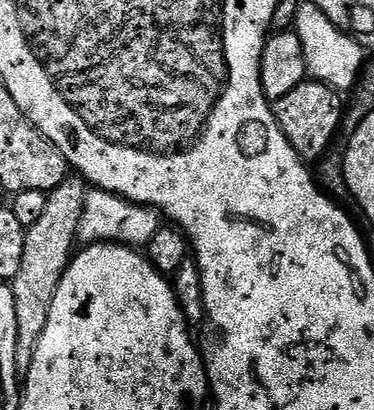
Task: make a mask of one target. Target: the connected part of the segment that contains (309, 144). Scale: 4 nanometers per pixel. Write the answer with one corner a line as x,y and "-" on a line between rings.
306,78
301,84
294,86
290,94
275,101
274,111
278,126
282,126
282,134
286,134
290,146
294,146
301,160
319,161
333,147
332,139
335,138
340,124
342,128
342,121
346,116
346,104
345,101
340,101
340,96
341,93
329,84

